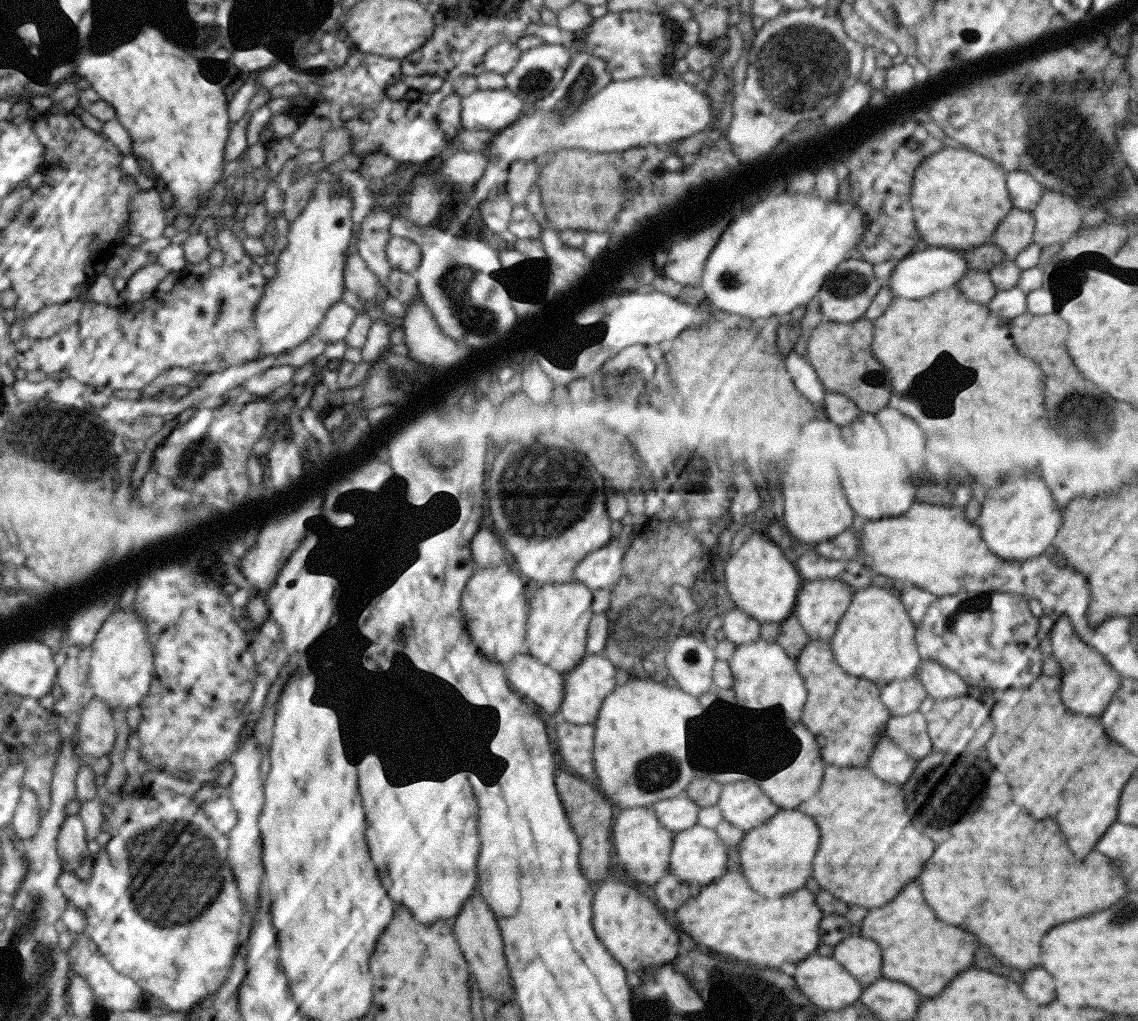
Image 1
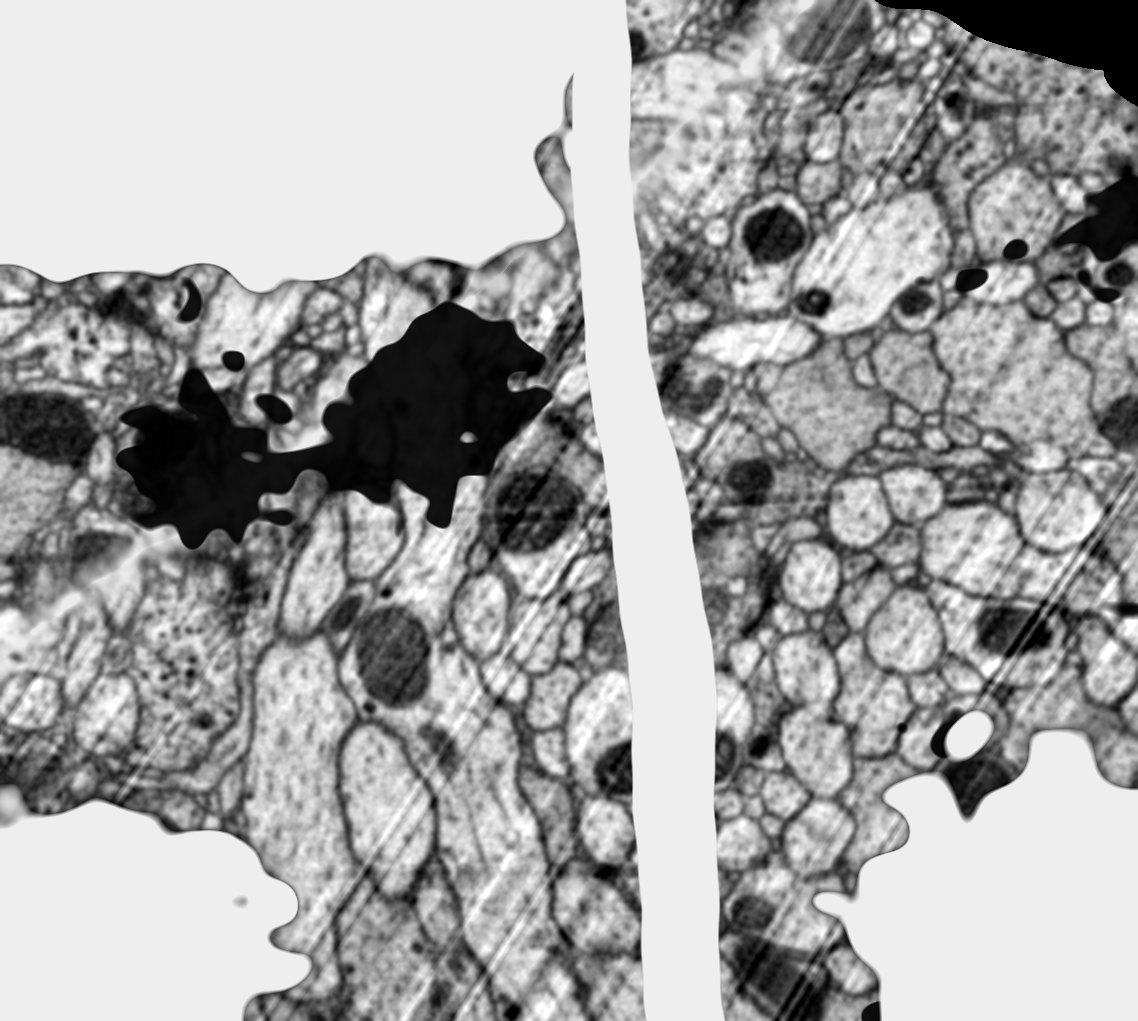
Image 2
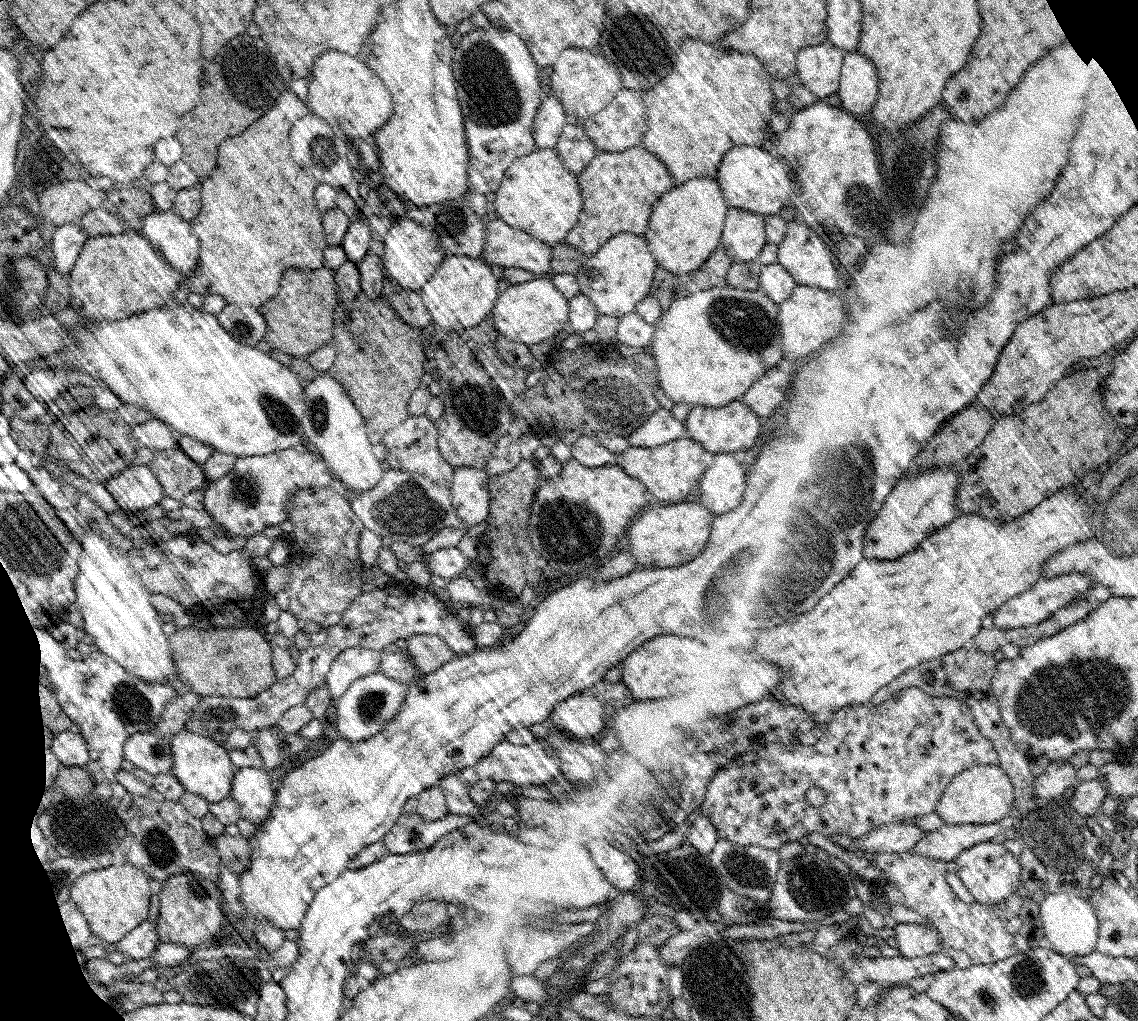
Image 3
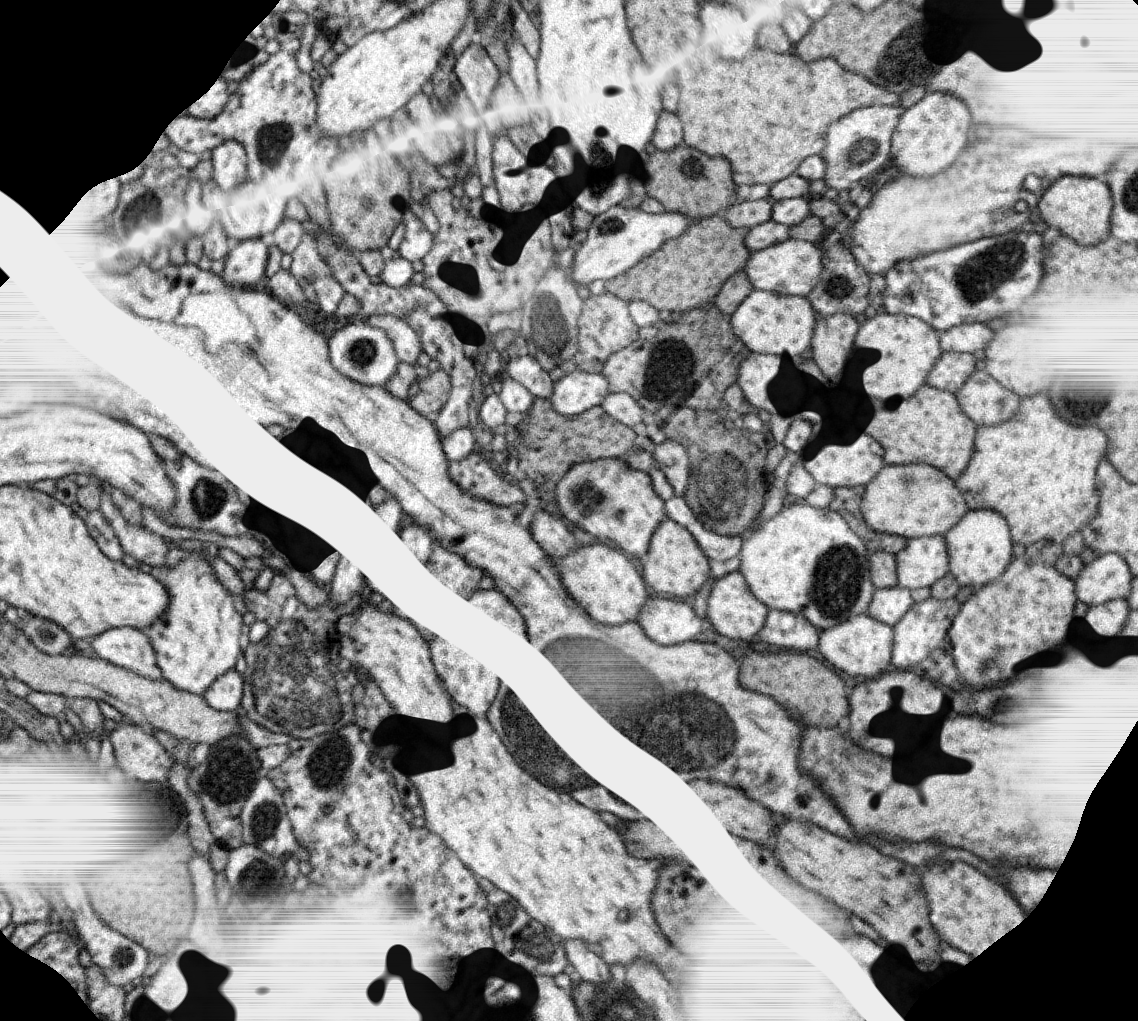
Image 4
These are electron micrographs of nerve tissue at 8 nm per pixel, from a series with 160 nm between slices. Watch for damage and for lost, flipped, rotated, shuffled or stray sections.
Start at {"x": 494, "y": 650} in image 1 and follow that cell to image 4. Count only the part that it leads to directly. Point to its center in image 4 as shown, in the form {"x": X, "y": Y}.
{"x": 601, "y": 577}

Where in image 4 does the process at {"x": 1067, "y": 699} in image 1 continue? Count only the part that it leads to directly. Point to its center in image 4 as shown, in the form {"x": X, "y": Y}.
{"x": 1080, "y": 206}

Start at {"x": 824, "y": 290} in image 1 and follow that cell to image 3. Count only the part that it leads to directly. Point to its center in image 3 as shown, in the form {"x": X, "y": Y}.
{"x": 243, "y": 322}

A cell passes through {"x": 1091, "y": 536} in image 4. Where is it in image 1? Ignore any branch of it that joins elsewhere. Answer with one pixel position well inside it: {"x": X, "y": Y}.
{"x": 918, "y": 949}

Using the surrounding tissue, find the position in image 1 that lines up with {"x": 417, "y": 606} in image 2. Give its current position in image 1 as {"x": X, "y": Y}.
{"x": 429, "y": 582}

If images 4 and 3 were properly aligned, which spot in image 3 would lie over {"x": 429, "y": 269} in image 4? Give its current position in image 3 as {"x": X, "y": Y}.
{"x": 305, "y": 613}

